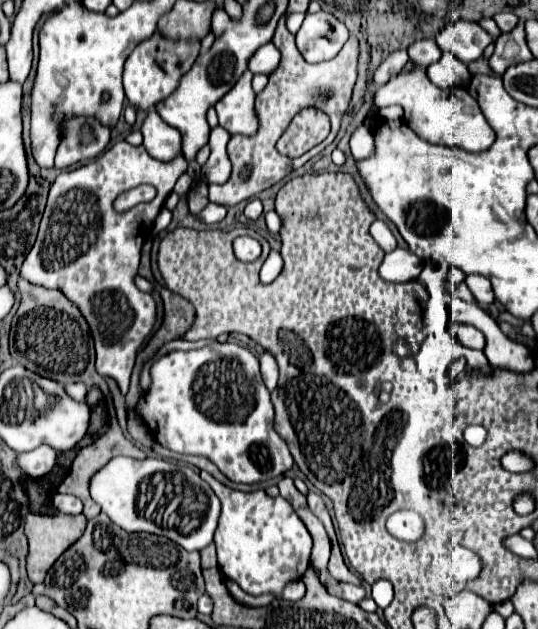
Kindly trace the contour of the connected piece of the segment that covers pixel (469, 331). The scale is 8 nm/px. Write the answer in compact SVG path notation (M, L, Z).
M459 325L457 337L465 347L473 347L473 349L483 349L485 347L483 333L473 325Z

